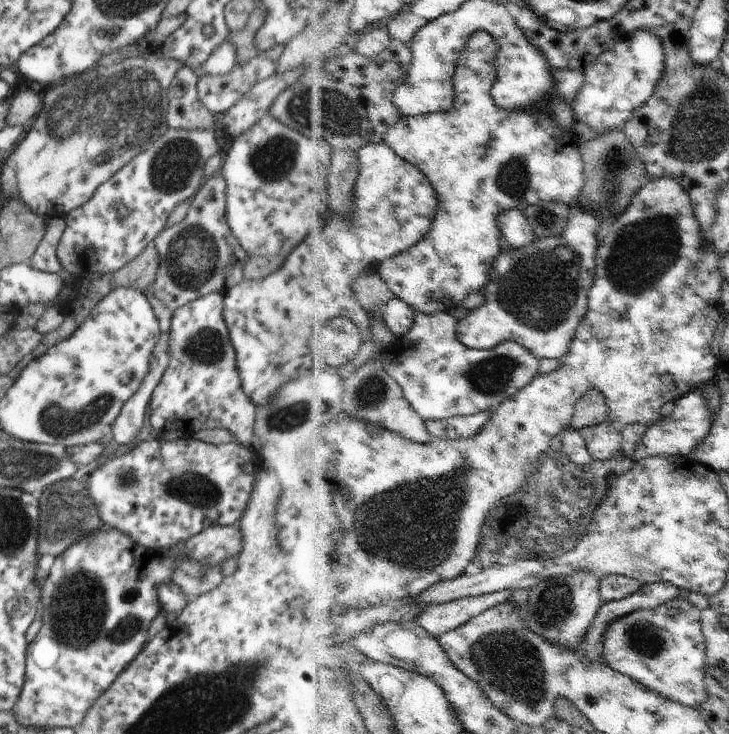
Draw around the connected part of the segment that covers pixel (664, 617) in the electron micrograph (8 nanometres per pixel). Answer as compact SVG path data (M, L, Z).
M682 597L660 608L624 616L614 622L606 634L606 662L618 672L674 702L701 709L710 700L706 684L708 656L702 618L703 611Z

